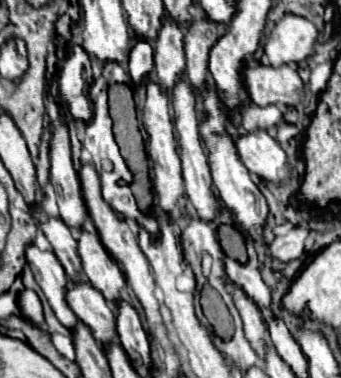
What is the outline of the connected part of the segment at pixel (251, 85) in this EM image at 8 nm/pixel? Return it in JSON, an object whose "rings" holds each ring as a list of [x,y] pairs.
{"rings":[[[248,66],[244,86],[250,100],[258,106],[294,106],[304,100],[304,84],[294,66]]]}

